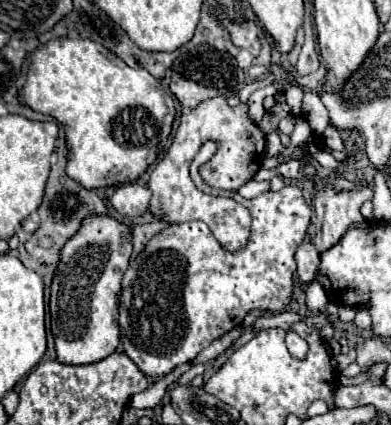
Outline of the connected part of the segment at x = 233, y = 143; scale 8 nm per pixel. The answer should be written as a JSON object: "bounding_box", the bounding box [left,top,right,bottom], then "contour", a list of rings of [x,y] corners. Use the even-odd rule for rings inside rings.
{"bounding_box":[150,98,264,250],"contour":[[[210,98],[200,102],[194,110],[188,110],[180,116],[180,126],[174,136],[172,146],[166,150],[164,158],[156,164],[156,168],[150,174],[150,190],[152,190],[152,200],[150,200],[150,212],[154,216],[166,218],[170,224],[178,222],[188,222],[188,220],[202,220],[208,224],[216,240],[226,248],[226,250],[240,250],[244,242],[248,242],[250,234],[250,214],[248,210],[238,204],[236,200],[230,198],[218,198],[218,196],[208,196],[200,192],[192,178],[190,178],[190,164],[196,156],[196,152],[202,146],[202,140],[212,140],[218,144],[218,152],[214,154],[212,160],[200,168],[202,178],[222,190],[238,191],[242,184],[246,184],[262,166],[264,158],[264,134],[260,128],[246,116],[248,106],[238,104],[236,108],[230,108],[224,98]]]}

